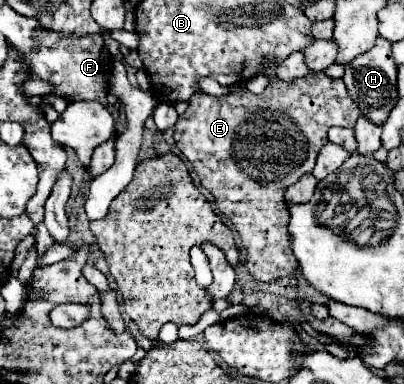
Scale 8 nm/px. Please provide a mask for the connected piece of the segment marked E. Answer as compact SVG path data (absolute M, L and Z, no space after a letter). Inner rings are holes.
M312 71L294 81L272 81L260 95L242 91L212 97L198 91L190 97L190 107L180 115L174 127L176 147L188 159L200 183L212 193L220 213L224 213L238 231L242 247L248 255L244 267L256 281L274 281L292 275L298 269L286 231L288 205L284 201L284 191L288 185L296 183L302 175L314 169L318 151L328 143L328 129L334 125L354 129L358 117L360 111L350 99L342 79ZM242 131L246 131L246 139L240 139Z

